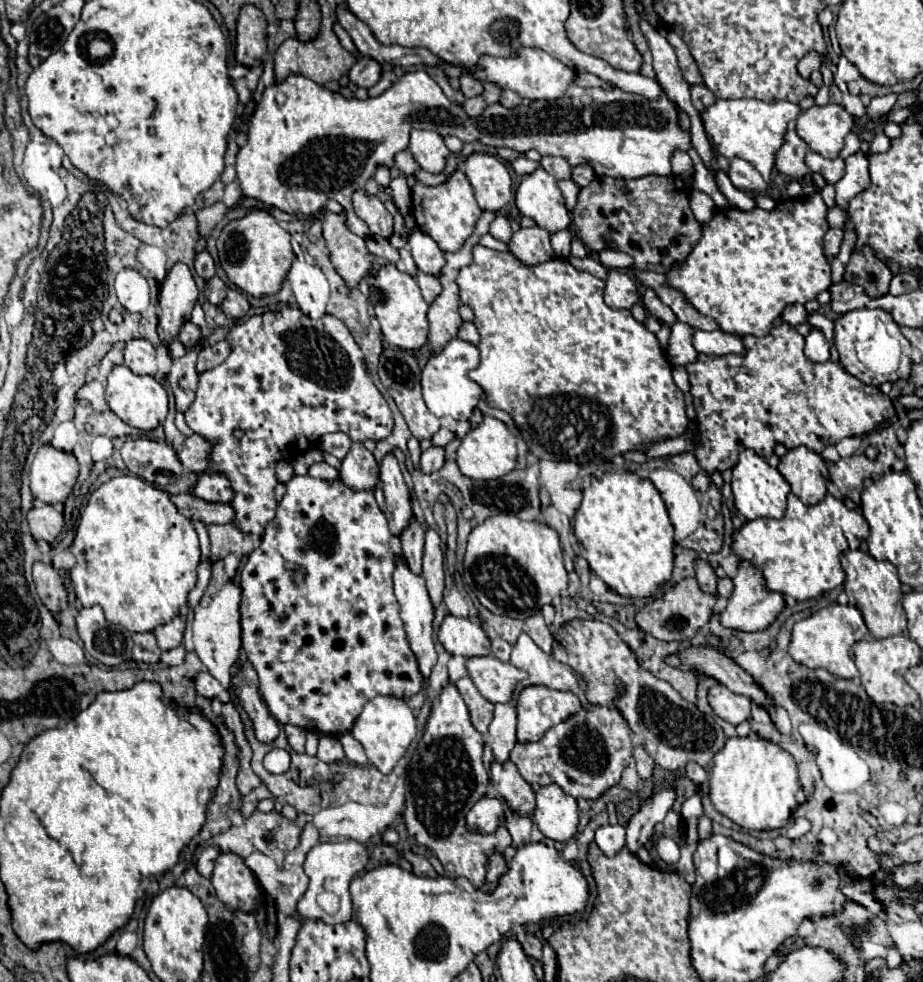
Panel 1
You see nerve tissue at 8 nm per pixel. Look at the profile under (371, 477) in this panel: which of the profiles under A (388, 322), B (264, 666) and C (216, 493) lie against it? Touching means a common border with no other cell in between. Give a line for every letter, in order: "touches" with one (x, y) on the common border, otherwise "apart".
A: apart
B: touches (351, 487)
C: apart

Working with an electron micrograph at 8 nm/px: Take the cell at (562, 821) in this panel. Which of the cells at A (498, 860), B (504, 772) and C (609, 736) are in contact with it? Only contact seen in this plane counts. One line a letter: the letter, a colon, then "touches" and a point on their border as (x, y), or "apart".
A: apart
B: touches (534, 804)
C: touches (559, 787)

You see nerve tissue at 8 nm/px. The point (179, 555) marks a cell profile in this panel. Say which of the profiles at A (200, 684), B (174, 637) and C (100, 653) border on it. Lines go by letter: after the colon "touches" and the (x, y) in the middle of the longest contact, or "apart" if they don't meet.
A: apart
B: touches (166, 623)
C: touches (106, 617)

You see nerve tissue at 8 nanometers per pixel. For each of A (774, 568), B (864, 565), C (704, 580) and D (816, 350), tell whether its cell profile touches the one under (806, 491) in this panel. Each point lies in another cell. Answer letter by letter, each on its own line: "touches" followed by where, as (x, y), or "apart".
A: touches (804, 503)
B: apart
C: apart
D: apart

